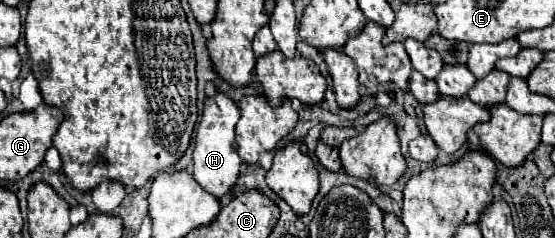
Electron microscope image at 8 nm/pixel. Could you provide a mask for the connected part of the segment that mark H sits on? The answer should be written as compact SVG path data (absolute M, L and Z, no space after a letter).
M216 92L212 98L204 100L204 112L196 128L194 178L204 190L214 194L216 198L222 198L236 184L236 178L240 174L242 160L236 152L236 140L234 140L234 128L238 120L240 120L240 110L232 102L232 98L226 96L224 92Z

